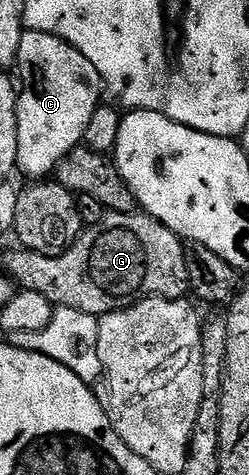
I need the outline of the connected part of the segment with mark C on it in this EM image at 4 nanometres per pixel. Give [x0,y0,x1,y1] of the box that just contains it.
[17,31,104,178]

